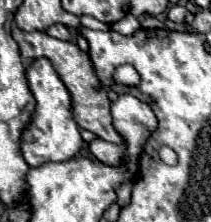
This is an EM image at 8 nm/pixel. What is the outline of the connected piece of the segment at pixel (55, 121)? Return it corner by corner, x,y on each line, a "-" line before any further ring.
37,58
33,60
27,70
27,80
29,88
37,100
35,110
31,114
31,120
27,128
23,130
21,138
21,156
23,160
35,168
45,162
65,162
71,160
83,146
83,138
79,134
79,126
73,120
73,108
71,108
71,94
65,84
59,84
59,74
51,66
47,58

